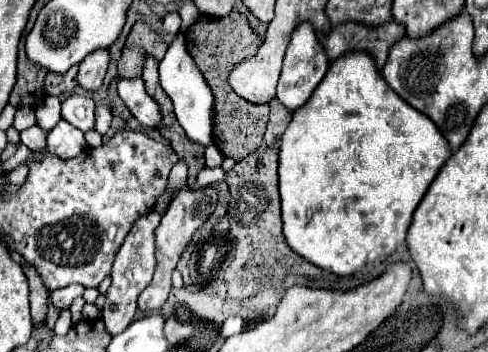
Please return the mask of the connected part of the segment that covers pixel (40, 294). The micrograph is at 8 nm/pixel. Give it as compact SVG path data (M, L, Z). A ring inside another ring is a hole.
M27 261L21 265L25 269L25 275L31 285L31 309L33 309L33 327L41 327L47 321L49 311L49 289L45 289L45 283L41 281L41 275L37 269L33 269Z

